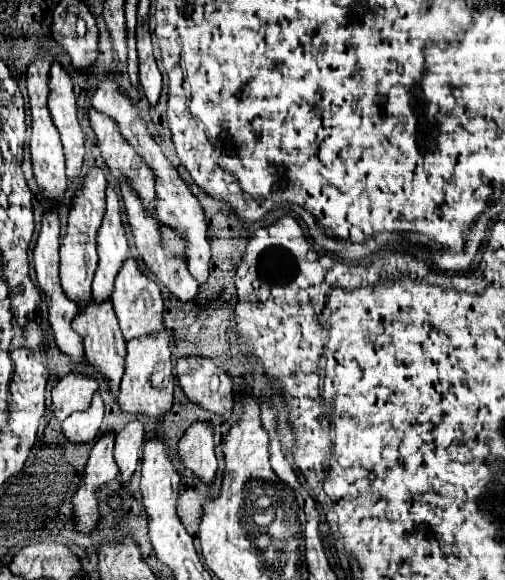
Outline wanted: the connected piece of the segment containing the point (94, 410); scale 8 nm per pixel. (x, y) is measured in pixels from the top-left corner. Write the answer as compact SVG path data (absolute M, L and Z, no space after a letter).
M95 393L89 409L77 411L63 421L61 433L71 443L91 443L97 439L101 423L103 423L103 399L99 397L99 393Z

